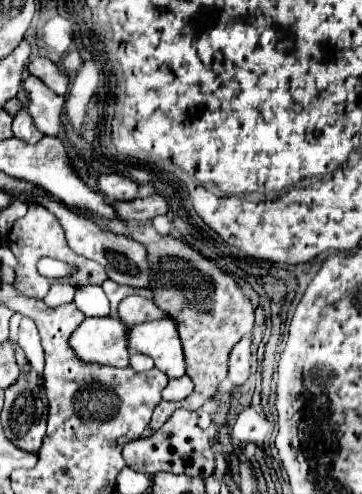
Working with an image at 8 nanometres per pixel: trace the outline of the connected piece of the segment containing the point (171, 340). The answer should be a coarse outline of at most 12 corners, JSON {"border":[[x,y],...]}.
{"border":[[174,320],[130,326],[132,350],[176,380],[186,374]]}

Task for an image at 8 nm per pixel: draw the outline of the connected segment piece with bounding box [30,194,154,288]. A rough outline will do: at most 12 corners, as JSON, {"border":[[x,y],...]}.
{"border":[[52,194],[32,196],[62,224],[68,246],[132,288],[154,282],[146,248],[100,232]]}

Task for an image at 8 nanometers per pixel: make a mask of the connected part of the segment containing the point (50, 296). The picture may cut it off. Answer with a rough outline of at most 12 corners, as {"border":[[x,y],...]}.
{"border":[[52,284],[44,302],[50,308],[74,302],[70,284]]}

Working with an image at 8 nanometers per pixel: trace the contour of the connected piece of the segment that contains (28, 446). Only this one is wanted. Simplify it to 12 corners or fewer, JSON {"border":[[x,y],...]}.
{"border":[[36,370],[6,388],[2,426],[22,450],[46,434],[48,398]]}

